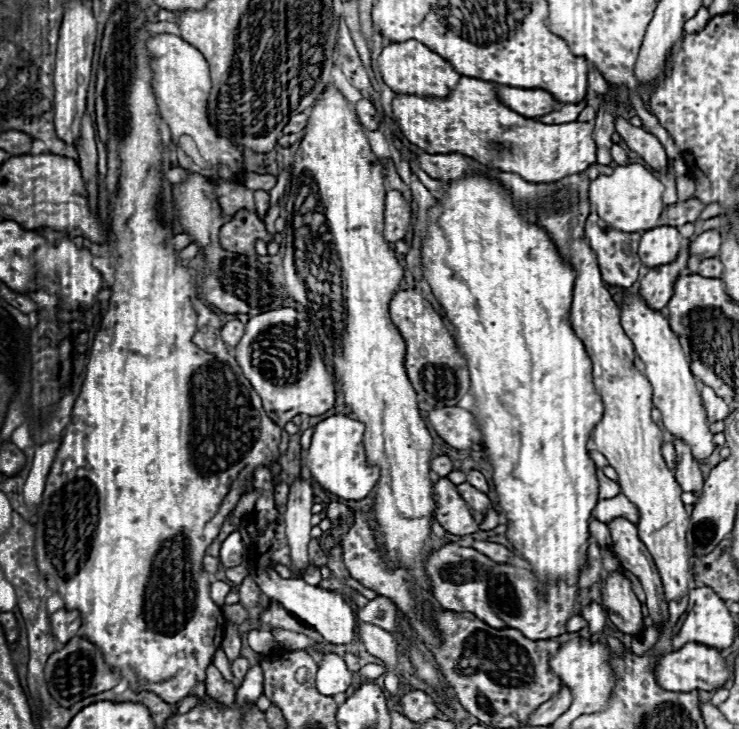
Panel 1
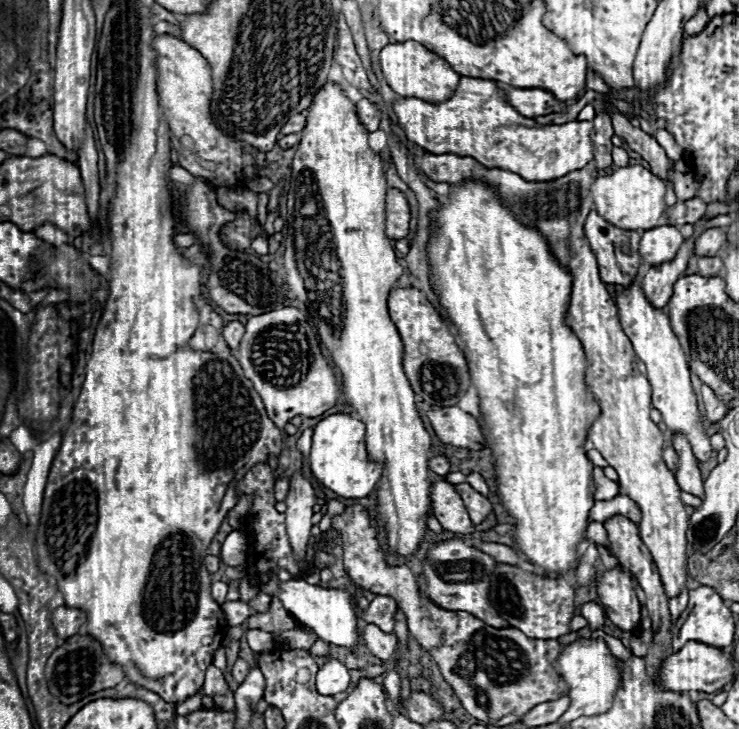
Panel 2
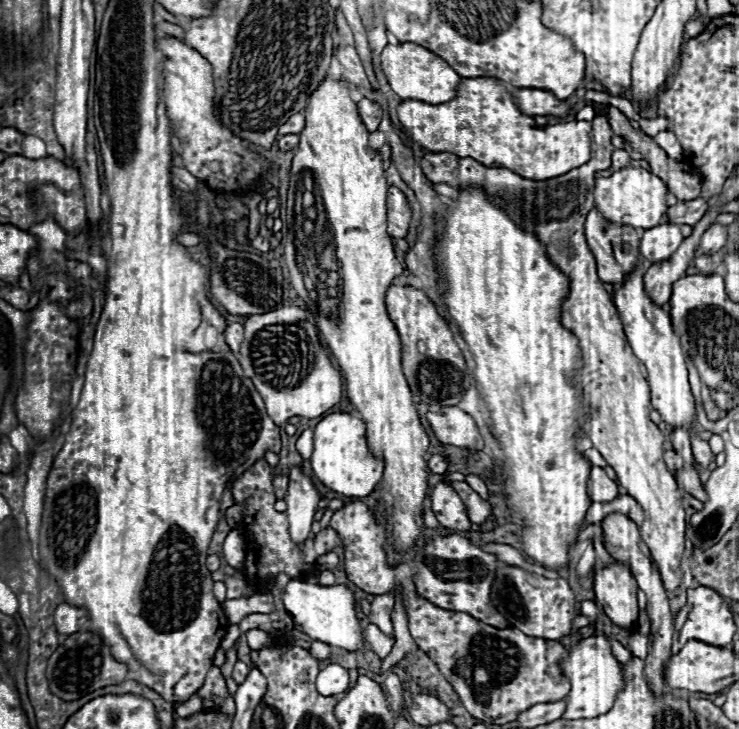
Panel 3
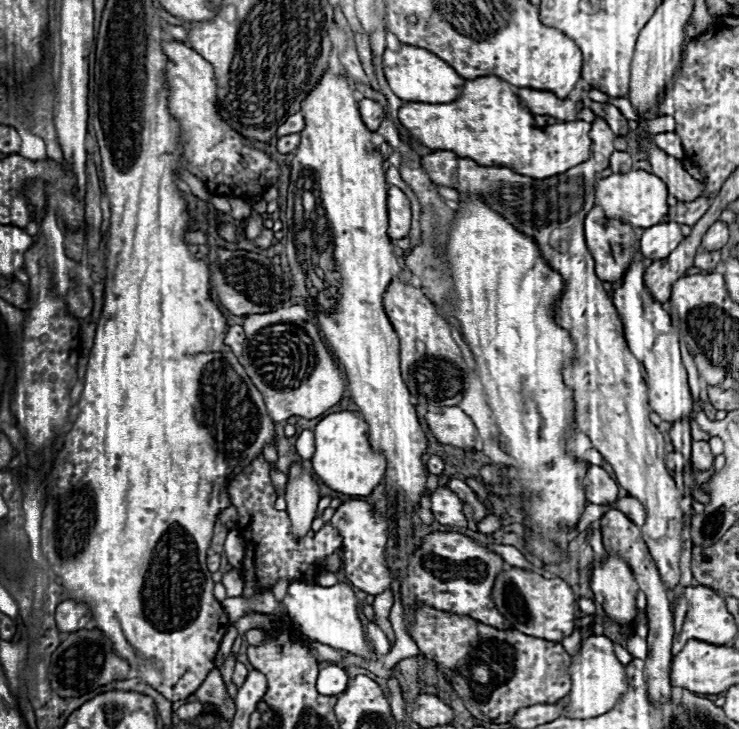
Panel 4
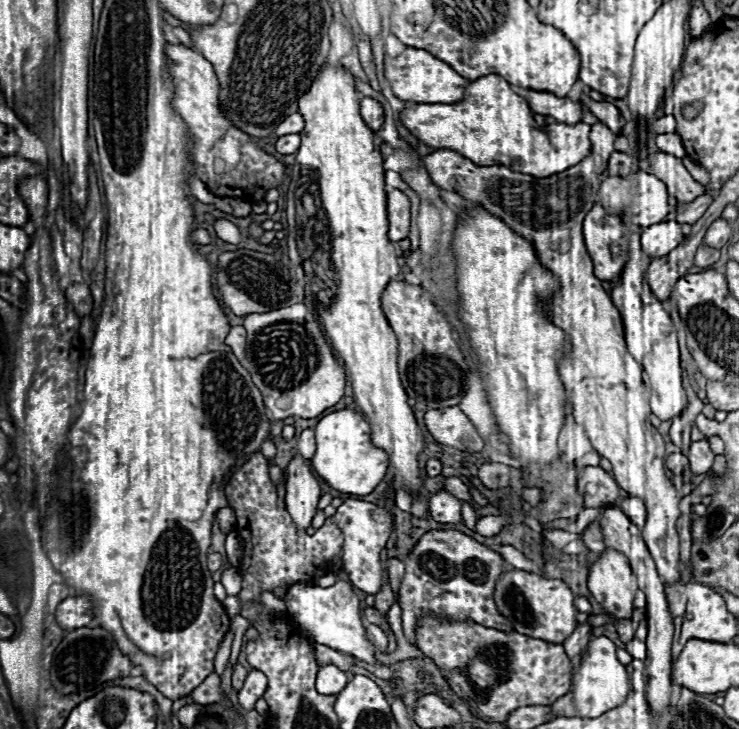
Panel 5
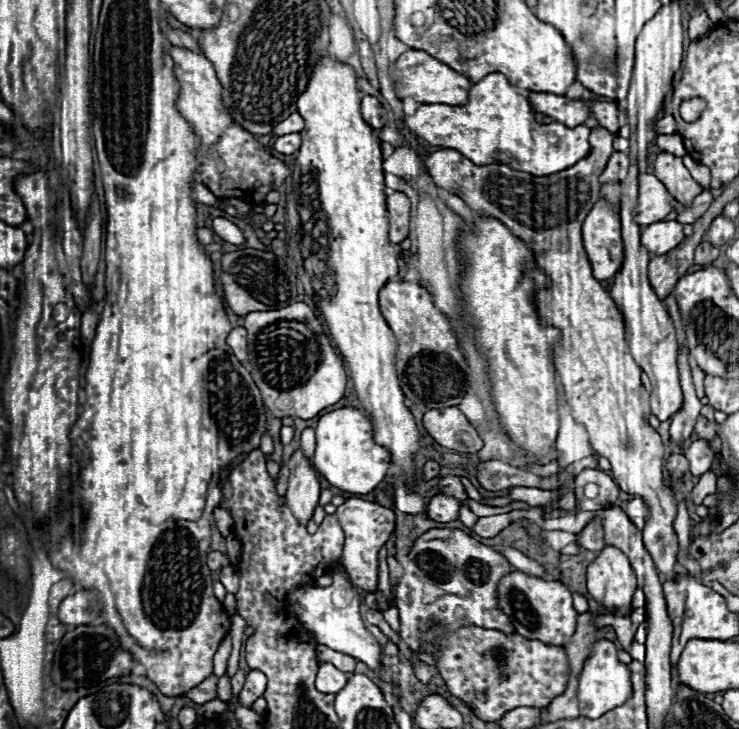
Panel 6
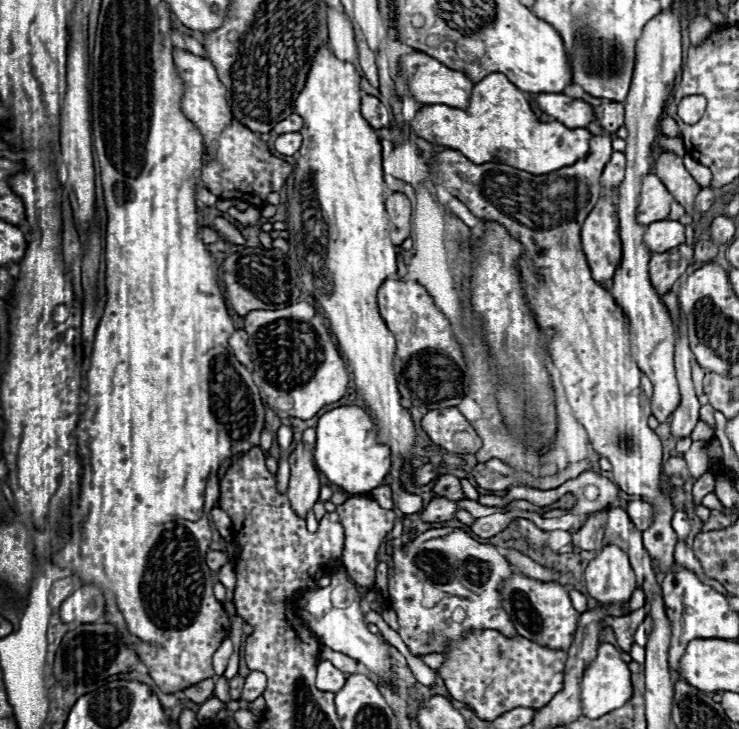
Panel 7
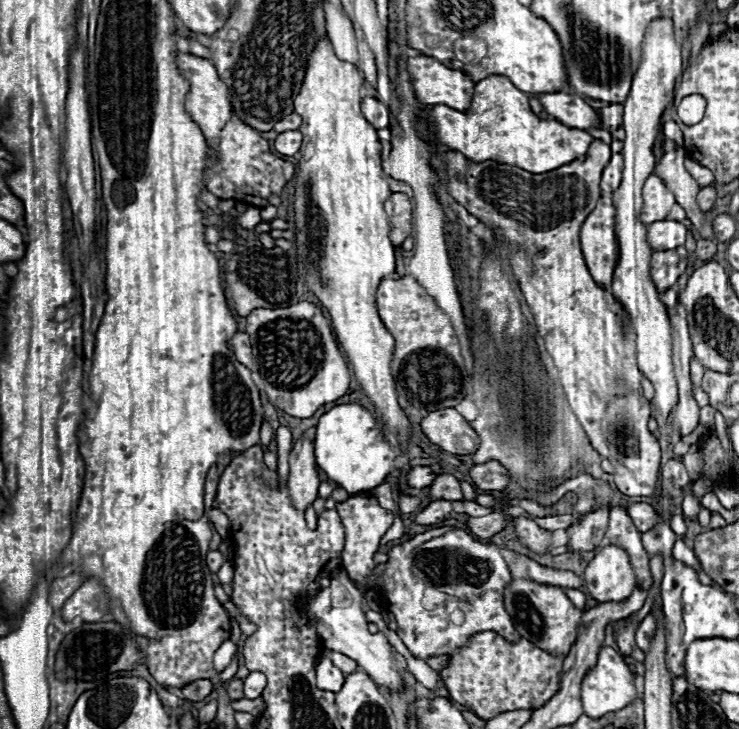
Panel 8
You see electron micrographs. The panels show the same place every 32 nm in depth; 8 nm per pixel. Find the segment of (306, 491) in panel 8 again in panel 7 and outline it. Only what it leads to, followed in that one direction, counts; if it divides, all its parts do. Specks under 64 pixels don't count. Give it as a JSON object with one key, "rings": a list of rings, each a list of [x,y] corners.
{"rings":[[[302,442],[290,454],[290,486],[286,494],[292,510],[304,520],[318,502],[320,494],[318,470],[312,466],[312,454],[306,450]]]}

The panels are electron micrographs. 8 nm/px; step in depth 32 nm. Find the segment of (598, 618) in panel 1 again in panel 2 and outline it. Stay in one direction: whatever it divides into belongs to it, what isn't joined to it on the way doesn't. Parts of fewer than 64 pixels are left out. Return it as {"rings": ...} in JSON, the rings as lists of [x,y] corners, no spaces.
{"rings":[[[587,602],[581,609],[580,614],[587,619],[592,631],[598,630],[604,624],[605,611],[596,602]]]}

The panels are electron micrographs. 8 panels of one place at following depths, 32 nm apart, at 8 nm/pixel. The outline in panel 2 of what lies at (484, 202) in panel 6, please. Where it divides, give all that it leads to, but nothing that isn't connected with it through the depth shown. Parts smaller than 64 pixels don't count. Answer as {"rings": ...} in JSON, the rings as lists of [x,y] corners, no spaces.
{"rings":[[[606,104],[594,118],[594,130],[592,130],[594,160],[584,170],[566,174],[556,182],[528,182],[518,174],[506,170],[498,168],[486,170],[474,158],[468,156],[462,158],[458,154],[424,154],[420,158],[420,170],[436,182],[456,184],[468,178],[478,178],[494,186],[498,194],[508,202],[516,218],[526,226],[538,228],[546,236],[558,262],[572,272],[574,282],[572,282],[572,298],[566,312],[566,324],[574,330],[574,334],[580,338],[584,346],[584,354],[590,364],[586,372],[586,382],[590,386],[590,392],[602,406],[600,418],[588,430],[588,440],[592,440],[594,448],[618,472],[618,484],[622,492],[638,504],[642,512],[642,522],[638,524],[640,538],[648,546],[654,558],[654,564],[664,582],[666,596],[676,598],[686,588],[688,580],[686,572],[688,514],[684,512],[684,504],[680,500],[682,490],[676,484],[674,474],[666,468],[662,460],[662,444],[664,444],[662,432],[650,420],[652,388],[646,376],[642,376],[640,370],[636,368],[632,342],[624,334],[618,320],[618,306],[612,300],[610,292],[606,290],[606,284],[600,280],[596,256],[592,254],[584,238],[584,222],[588,212],[592,210],[592,196],[588,194],[588,186],[592,186],[590,172],[594,168],[612,166],[612,156],[610,156],[610,150],[614,146],[610,142],[610,138],[614,136],[612,116],[610,116],[612,110],[614,106]]]}

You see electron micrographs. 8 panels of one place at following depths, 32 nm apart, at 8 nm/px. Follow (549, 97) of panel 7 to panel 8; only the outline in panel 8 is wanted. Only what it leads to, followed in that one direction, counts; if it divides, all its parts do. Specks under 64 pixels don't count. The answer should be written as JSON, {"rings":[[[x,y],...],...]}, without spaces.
{"rings":[[[564,92],[554,94],[540,94],[538,96],[542,108],[556,118],[558,122],[570,126],[570,128],[582,128],[588,130],[590,126],[598,126],[598,114],[592,106],[588,106],[580,96],[570,96]]]}

